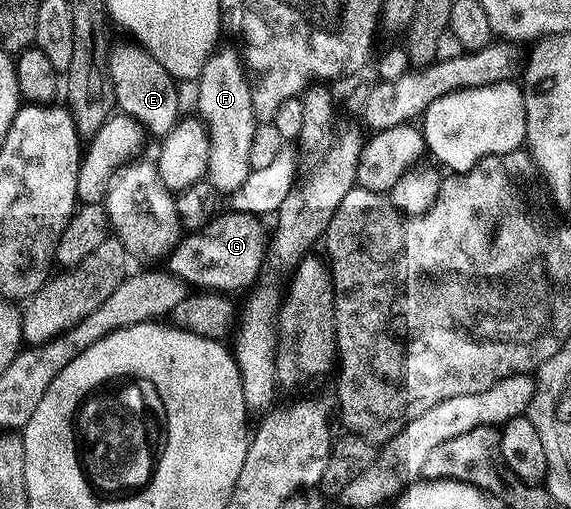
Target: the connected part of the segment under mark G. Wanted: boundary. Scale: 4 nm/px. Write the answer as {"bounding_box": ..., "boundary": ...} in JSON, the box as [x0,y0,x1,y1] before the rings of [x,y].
{"bounding_box":[165,211,269,294],"boundary":[[[233,211],[225,214],[216,215],[203,229],[180,239],[165,260],[170,275],[188,286],[196,284],[196,289],[218,290],[224,294],[235,294],[238,288],[250,289],[260,279],[259,267],[264,267],[269,247],[268,233],[263,233],[259,225],[262,224],[260,217]]]}

